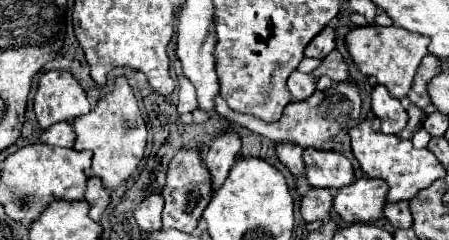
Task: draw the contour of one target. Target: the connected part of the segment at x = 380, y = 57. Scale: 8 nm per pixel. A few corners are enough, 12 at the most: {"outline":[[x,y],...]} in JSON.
{"outline":[[398,26],[352,28],[360,72],[408,96],[426,36]]}

